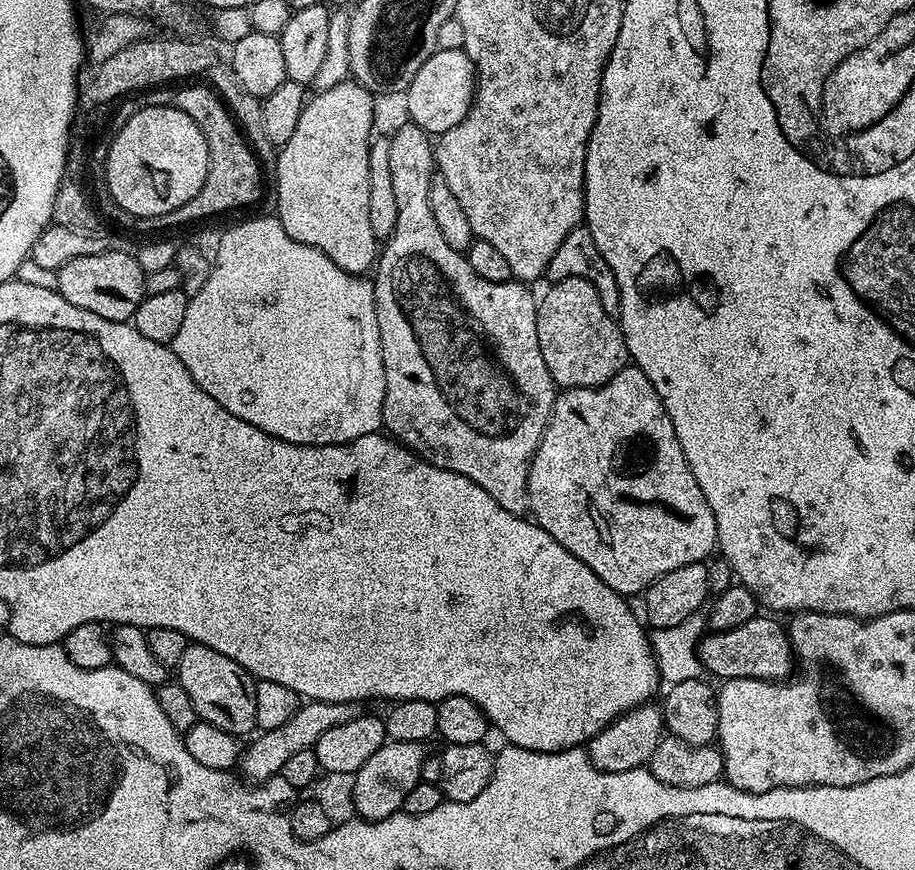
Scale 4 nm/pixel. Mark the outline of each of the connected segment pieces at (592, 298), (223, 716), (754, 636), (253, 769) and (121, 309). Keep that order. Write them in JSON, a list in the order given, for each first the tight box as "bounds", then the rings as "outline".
[{"bounds":[536,278,630,389],"outline":[[[566,278],[557,280],[539,297],[536,306],[536,321],[538,322],[538,350],[542,350],[542,359],[546,362],[546,370],[550,370],[550,378],[557,389],[597,388],[614,374],[629,367],[630,357],[626,350],[624,335],[620,329],[617,317],[606,314],[602,307],[602,298],[598,298],[598,290],[586,282],[586,278]]]},{"bounds":[178,643,257,738],"outline":[[[189,643],[178,665],[179,672],[178,683],[186,690],[186,694],[190,694],[190,702],[194,702],[194,710],[199,719],[237,738],[244,738],[247,732],[257,731],[254,710],[256,680],[246,669],[238,666],[234,658],[226,658],[226,654],[210,650],[210,646]]]},{"bounds":[698,614,797,682],"outline":[[[758,614],[750,618],[750,622],[742,622],[742,626],[734,626],[725,632],[709,631],[703,637],[698,653],[703,671],[709,677],[717,676],[720,682],[738,678],[784,682],[793,675],[797,659],[788,629],[783,623],[780,625],[778,621],[771,620],[776,619],[771,615],[764,615],[768,614]]]},{"bounds":[238,700,358,782],"outline":[[[310,700],[301,703],[300,709],[286,722],[286,726],[278,726],[269,732],[260,732],[255,737],[252,745],[243,749],[238,761],[239,771],[244,771],[243,779],[248,782],[263,782],[272,776],[280,775],[282,762],[290,758],[290,754],[298,754],[298,750],[315,748],[318,738],[330,730],[330,726],[338,726],[342,722],[350,722],[358,714],[355,703],[335,704],[334,702],[322,702],[321,700]]]},{"bounds":[56,250,145,322],"outline":[[[105,250],[63,264],[57,271],[56,291],[66,298],[66,302],[74,302],[74,306],[82,306],[82,310],[90,310],[90,314],[98,314],[98,318],[128,322],[135,317],[138,306],[144,301],[145,275],[131,251]]]}]

